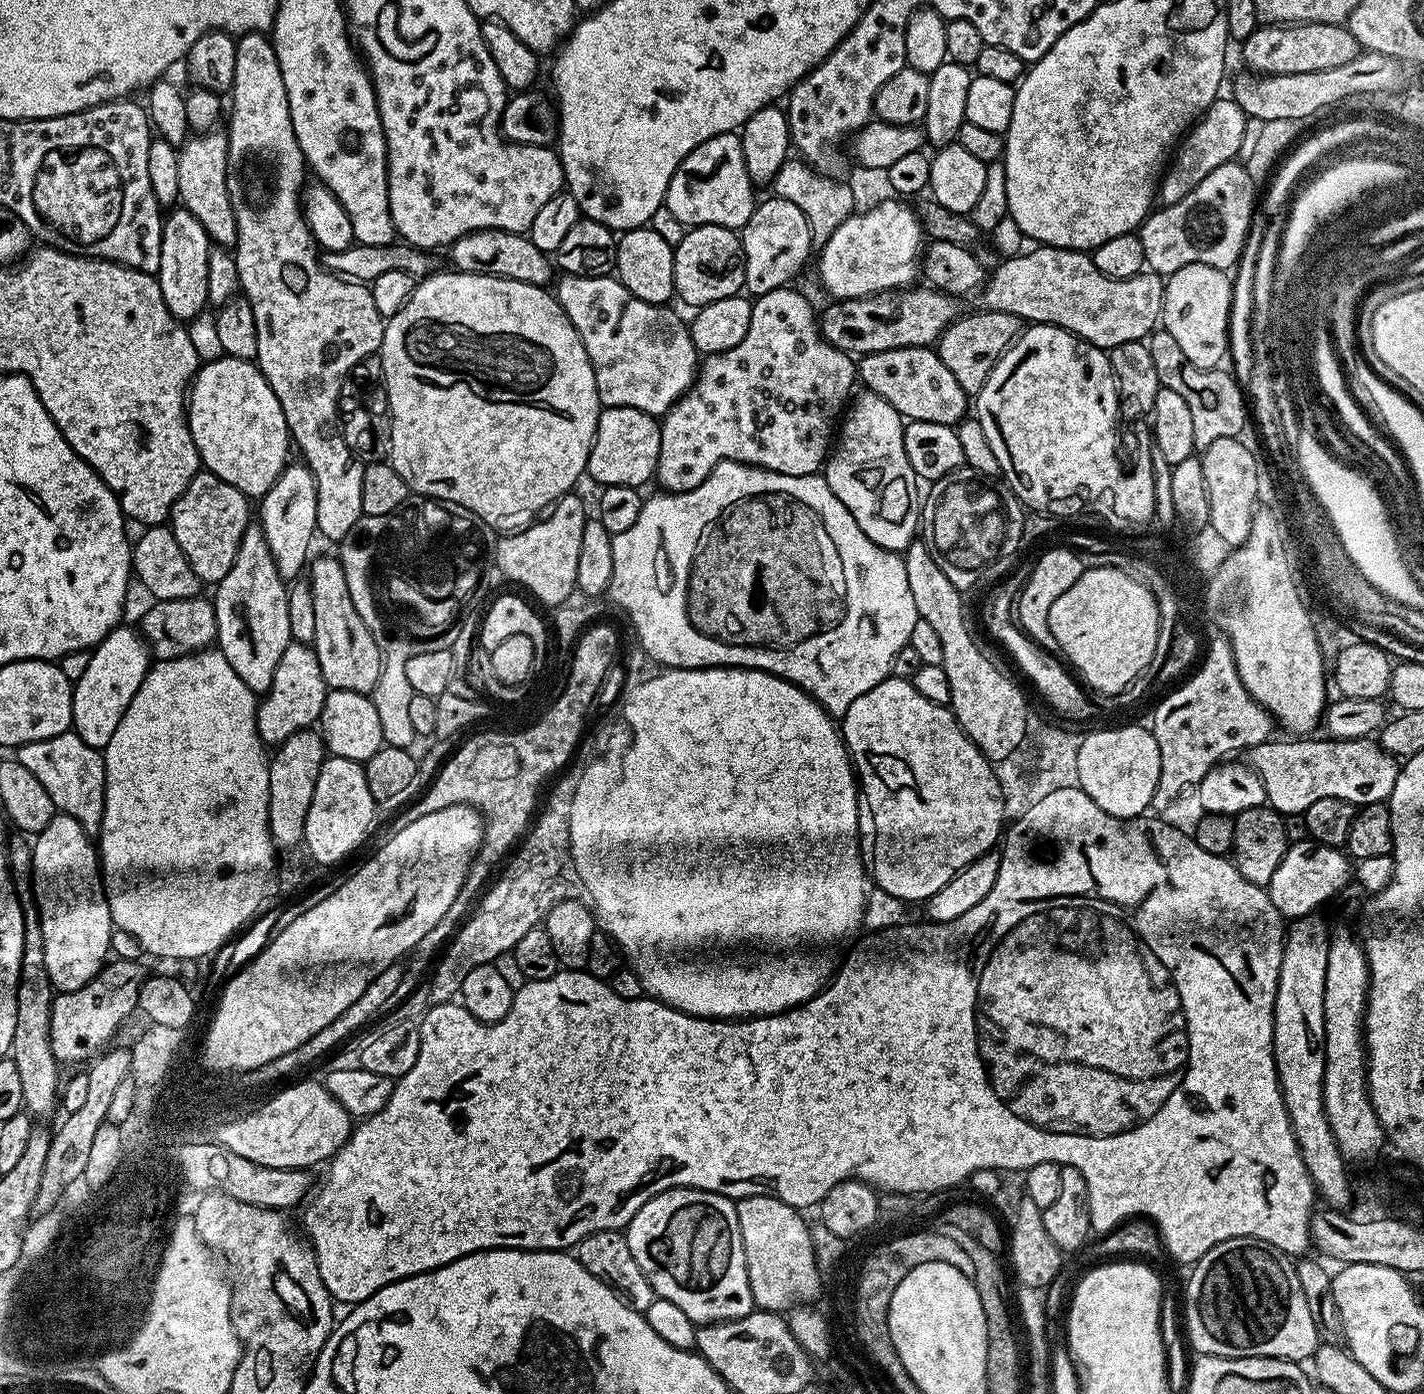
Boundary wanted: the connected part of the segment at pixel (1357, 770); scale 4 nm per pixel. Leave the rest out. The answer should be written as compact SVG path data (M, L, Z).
M1277 738L1267 739L1260 744L1255 744L1253 748L1247 749L1246 763L1256 777L1262 782L1262 786L1268 795L1267 803L1275 812L1284 816L1298 815L1304 813L1306 809L1314 802L1320 801L1322 798L1342 798L1346 802L1350 802L1354 806L1363 806L1366 804L1382 804L1388 801L1390 794L1394 790L1394 782L1398 782L1398 774L1400 773L1402 764L1395 756L1391 756L1388 751L1383 748L1379 742L1372 738L1363 740L1334 740L1331 738L1323 738L1324 740L1312 740L1316 738L1284 738L1288 740L1276 740Z

